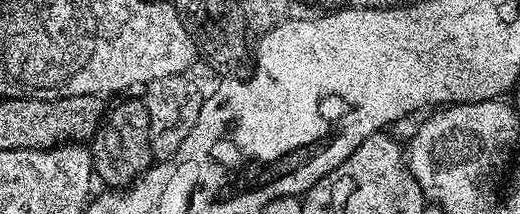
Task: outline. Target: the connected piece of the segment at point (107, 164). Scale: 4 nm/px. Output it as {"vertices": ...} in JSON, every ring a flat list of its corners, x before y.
{"vertices":[[141,100,130,101,127,105,122,105,114,114,109,114,108,120,102,128,94,134,92,138,92,154,94,173,97,180,103,181,103,186,110,189,125,189,134,184,151,165,155,164,154,152,150,146,150,131,147,125,148,111]]}

